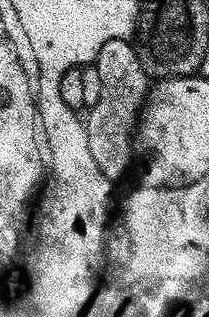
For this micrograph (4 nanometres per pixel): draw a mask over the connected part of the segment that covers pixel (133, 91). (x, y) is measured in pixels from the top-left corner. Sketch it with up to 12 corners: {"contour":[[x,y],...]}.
{"contour":[[106,41],[86,145],[104,176],[134,163],[150,77],[135,46]]}

